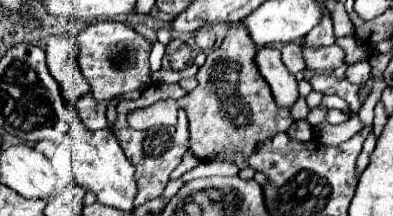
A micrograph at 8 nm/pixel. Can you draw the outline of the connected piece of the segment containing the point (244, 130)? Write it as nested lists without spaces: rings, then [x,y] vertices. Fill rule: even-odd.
[[[234,23],[234,27],[230,27],[226,39],[222,41],[220,47],[216,47],[214,51],[208,53],[206,63],[198,69],[198,87],[194,91],[190,91],[184,99],[180,99],[180,107],[188,113],[188,121],[190,121],[190,151],[202,159],[202,161],[230,161],[236,163],[240,169],[246,167],[246,159],[248,155],[256,149],[256,145],[280,131],[288,131],[288,127],[294,123],[290,117],[288,109],[282,109],[274,103],[270,87],[266,85],[264,77],[258,73],[258,67],[254,65],[254,53],[256,53],[256,45],[254,41],[250,41],[250,35],[246,33],[246,29],[238,23]],[[228,75],[240,75],[238,85],[228,85]]]

